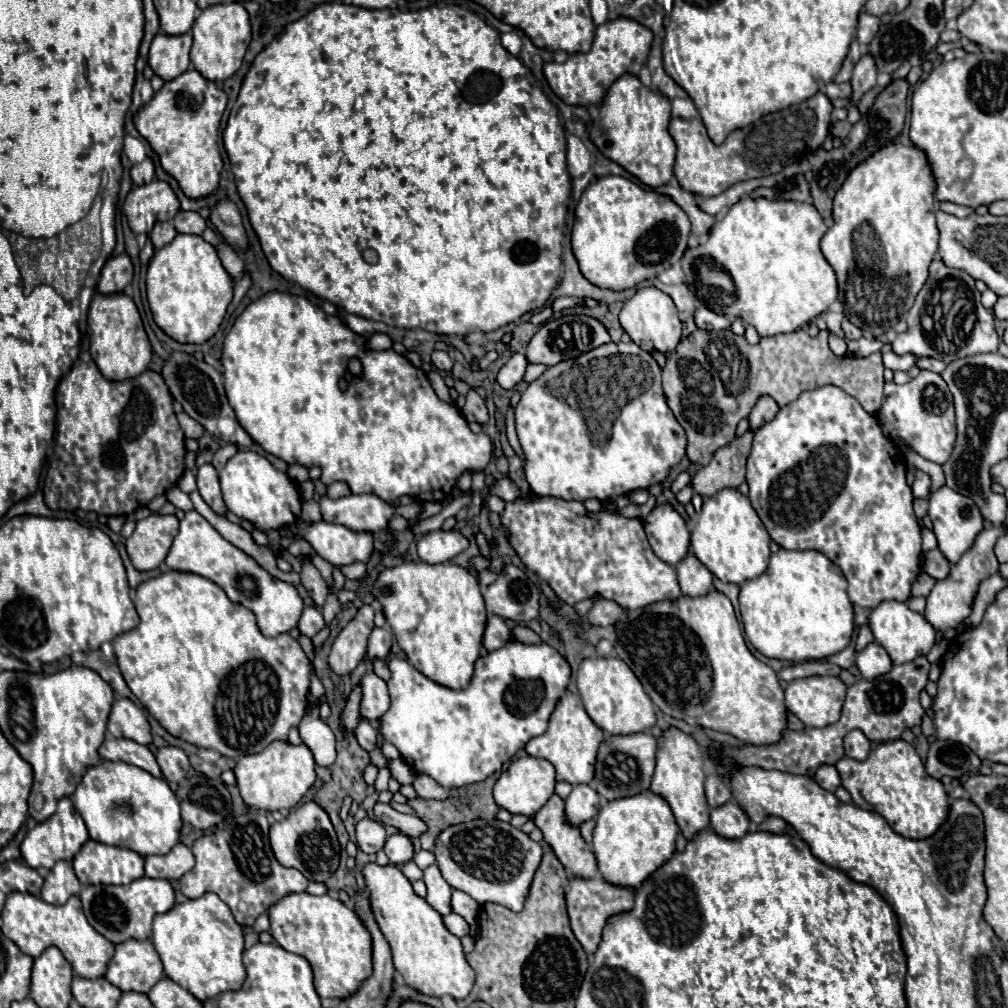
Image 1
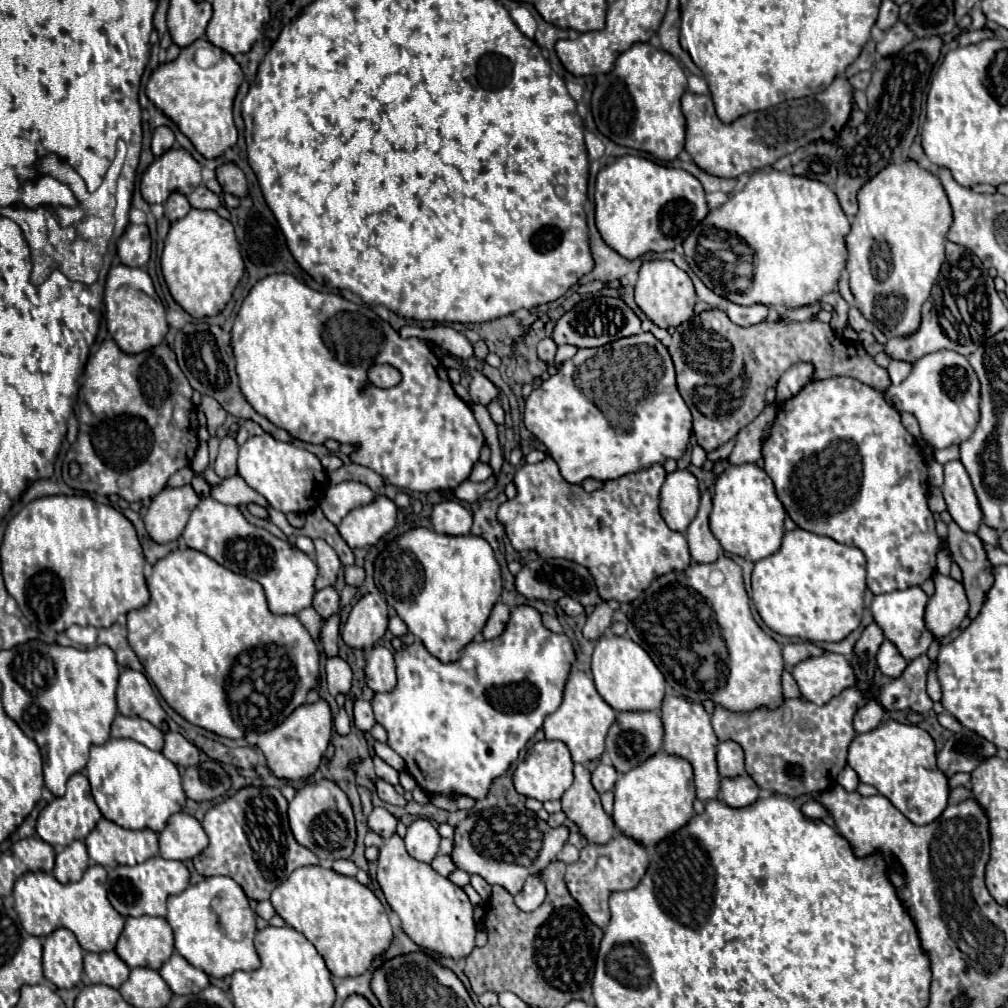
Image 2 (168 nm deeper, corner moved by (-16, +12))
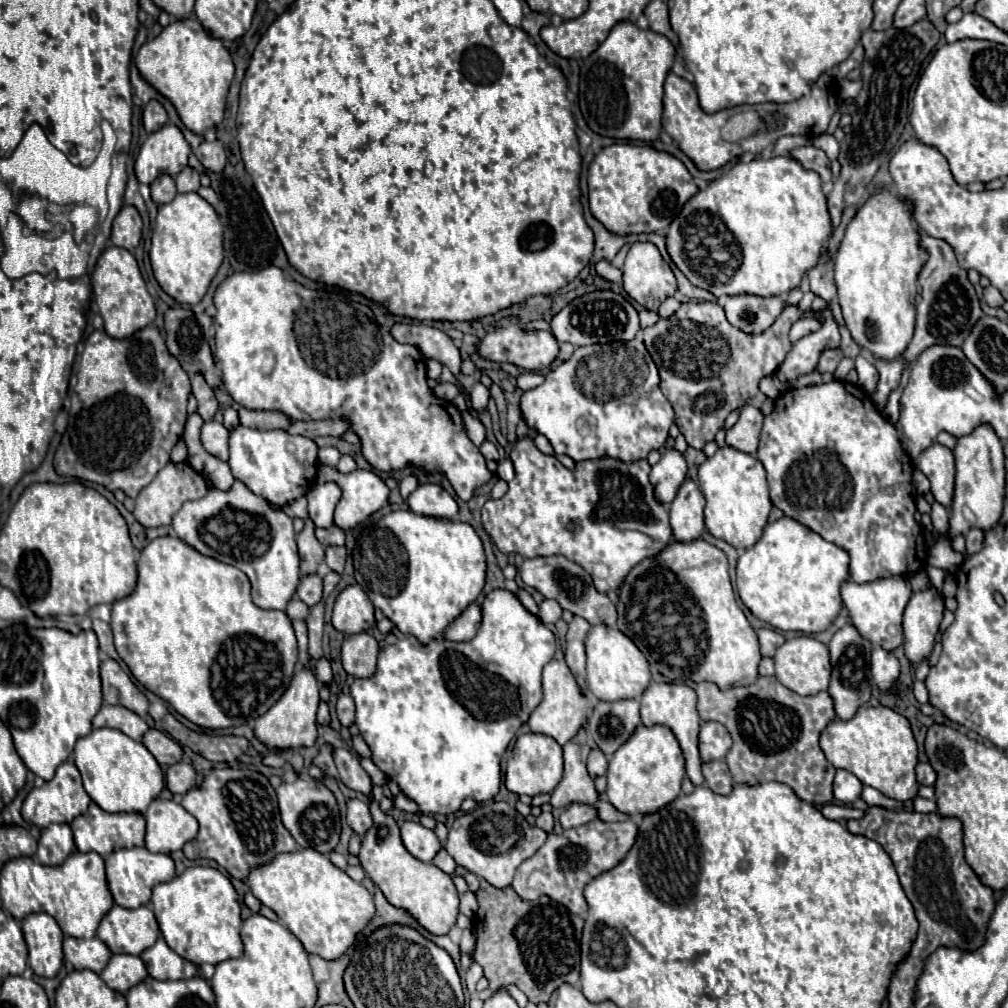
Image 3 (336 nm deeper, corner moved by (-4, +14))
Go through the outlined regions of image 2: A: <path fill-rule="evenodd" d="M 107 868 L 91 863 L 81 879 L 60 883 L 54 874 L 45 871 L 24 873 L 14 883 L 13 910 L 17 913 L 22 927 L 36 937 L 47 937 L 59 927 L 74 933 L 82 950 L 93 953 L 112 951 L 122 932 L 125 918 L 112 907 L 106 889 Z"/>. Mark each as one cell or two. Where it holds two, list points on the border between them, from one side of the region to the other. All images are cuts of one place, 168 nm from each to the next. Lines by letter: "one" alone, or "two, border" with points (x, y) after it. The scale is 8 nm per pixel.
A: one

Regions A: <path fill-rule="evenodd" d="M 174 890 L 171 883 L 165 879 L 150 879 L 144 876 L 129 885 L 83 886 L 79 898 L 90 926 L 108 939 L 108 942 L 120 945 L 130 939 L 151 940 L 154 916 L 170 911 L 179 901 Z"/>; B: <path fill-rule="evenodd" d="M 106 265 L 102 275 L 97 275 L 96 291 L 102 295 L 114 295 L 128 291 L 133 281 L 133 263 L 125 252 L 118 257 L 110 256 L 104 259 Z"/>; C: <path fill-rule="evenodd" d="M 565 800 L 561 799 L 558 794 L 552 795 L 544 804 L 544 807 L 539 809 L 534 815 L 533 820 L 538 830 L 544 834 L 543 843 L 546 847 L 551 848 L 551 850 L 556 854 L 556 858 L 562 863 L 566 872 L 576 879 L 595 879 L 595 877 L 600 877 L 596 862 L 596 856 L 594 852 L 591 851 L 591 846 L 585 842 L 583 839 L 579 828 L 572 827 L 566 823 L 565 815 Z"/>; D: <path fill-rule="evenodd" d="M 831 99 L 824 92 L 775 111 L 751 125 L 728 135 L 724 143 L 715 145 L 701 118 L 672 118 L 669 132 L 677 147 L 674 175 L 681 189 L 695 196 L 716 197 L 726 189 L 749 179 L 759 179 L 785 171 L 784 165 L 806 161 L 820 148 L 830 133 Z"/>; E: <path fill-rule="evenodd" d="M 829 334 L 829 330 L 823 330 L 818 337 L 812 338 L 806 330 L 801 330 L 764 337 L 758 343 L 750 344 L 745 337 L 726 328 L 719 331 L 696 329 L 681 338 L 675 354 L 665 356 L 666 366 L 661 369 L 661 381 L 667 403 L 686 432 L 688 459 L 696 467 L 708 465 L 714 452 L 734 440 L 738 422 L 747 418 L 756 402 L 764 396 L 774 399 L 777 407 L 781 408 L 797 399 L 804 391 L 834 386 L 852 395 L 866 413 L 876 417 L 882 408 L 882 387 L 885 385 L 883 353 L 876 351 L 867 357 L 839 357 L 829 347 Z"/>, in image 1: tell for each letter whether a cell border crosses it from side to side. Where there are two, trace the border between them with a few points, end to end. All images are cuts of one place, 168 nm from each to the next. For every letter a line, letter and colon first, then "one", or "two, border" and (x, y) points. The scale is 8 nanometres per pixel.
A: one
B: one
C: one
D: one
E: one

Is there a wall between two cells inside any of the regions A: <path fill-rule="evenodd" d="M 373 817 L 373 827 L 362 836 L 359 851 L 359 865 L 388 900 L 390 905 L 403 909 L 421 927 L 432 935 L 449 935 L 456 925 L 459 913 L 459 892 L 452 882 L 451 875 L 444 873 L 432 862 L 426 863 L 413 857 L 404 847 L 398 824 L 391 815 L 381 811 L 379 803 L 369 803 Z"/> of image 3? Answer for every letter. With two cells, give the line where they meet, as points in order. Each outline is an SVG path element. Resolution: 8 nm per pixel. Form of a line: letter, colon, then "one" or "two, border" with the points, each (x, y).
A: one

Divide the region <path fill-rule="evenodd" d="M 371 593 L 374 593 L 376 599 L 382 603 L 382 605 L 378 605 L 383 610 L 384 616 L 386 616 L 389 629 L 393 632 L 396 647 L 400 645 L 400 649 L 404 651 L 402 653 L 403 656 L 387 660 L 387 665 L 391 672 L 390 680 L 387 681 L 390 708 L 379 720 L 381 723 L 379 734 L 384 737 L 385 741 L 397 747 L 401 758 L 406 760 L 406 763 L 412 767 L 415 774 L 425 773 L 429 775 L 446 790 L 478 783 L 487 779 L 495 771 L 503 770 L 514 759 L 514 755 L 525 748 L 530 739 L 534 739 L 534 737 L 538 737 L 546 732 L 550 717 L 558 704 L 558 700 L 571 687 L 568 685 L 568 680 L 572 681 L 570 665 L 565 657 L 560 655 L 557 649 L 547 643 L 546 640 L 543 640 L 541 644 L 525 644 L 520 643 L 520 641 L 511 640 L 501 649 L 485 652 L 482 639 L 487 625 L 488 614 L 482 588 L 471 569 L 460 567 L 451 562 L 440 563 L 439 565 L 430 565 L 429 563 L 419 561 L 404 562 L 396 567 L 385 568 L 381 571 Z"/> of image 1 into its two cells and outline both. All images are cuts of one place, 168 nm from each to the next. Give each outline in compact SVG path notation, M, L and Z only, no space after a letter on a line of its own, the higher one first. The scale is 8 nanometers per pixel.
M419 561L404 562L381 571L371 593L382 603L378 605L386 616L389 629L393 632L394 643L396 647L400 645L400 649L404 651L402 655L410 664L428 679L448 689L460 691L470 686L476 661L485 650L482 639L488 618L482 588L471 569L451 562L439 565Z
M511 640L501 649L484 651L476 661L470 686L460 691L428 679L404 656L387 660L387 665L391 672L387 681L390 708L379 720L379 734L397 747L415 774L429 775L446 790L484 781L495 771L503 770L530 739L546 732L558 700L571 687L568 680L572 681L568 661L546 640L541 644Z

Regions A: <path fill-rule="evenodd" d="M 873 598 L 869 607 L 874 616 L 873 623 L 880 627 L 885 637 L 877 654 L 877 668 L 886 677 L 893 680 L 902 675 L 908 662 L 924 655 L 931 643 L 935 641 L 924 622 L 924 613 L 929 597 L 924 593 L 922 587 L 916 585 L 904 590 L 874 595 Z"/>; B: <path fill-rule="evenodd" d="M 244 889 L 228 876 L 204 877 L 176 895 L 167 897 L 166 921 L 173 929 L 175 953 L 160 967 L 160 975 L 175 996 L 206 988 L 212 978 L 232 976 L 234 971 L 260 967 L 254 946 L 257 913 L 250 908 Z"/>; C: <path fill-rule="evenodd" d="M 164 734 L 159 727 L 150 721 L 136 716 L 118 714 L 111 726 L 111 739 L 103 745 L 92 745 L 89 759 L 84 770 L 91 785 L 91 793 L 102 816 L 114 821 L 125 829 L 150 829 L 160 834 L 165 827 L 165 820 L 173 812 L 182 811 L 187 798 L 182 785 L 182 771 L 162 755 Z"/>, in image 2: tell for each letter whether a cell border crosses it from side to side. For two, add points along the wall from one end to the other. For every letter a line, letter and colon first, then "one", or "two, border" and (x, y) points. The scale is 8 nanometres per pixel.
A: two, border (885, 640), (890, 642), (909, 661)
B: two, border (175, 952), (179, 952), (190, 963), (201, 968), (211, 978)
C: two, border (111, 738), (133, 738), (149, 748), (160, 752)

